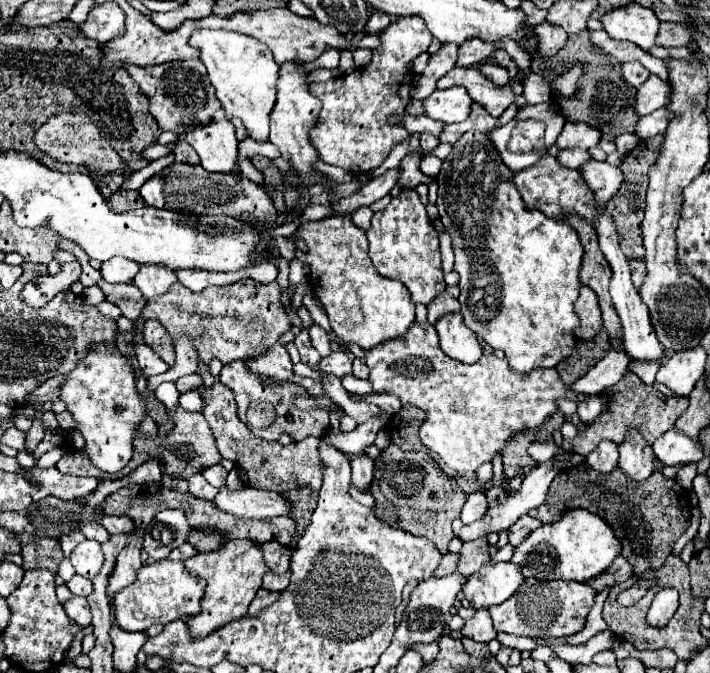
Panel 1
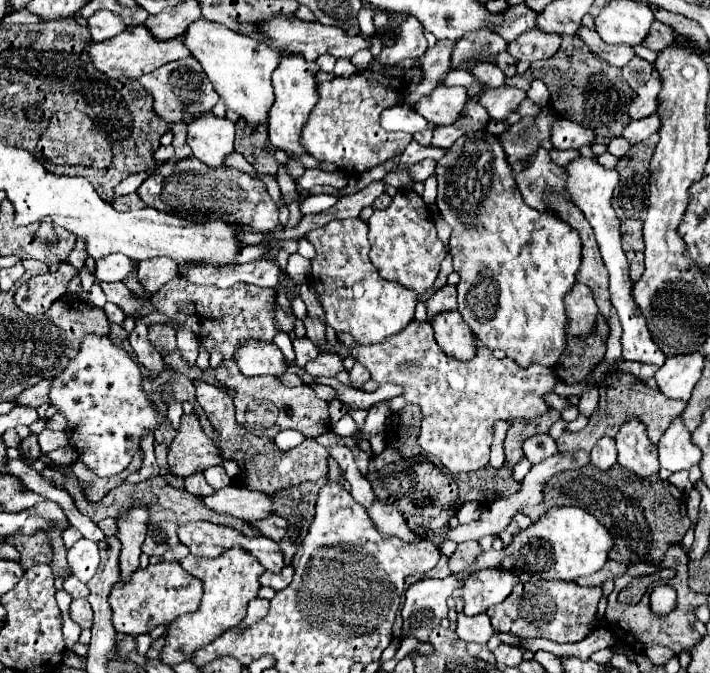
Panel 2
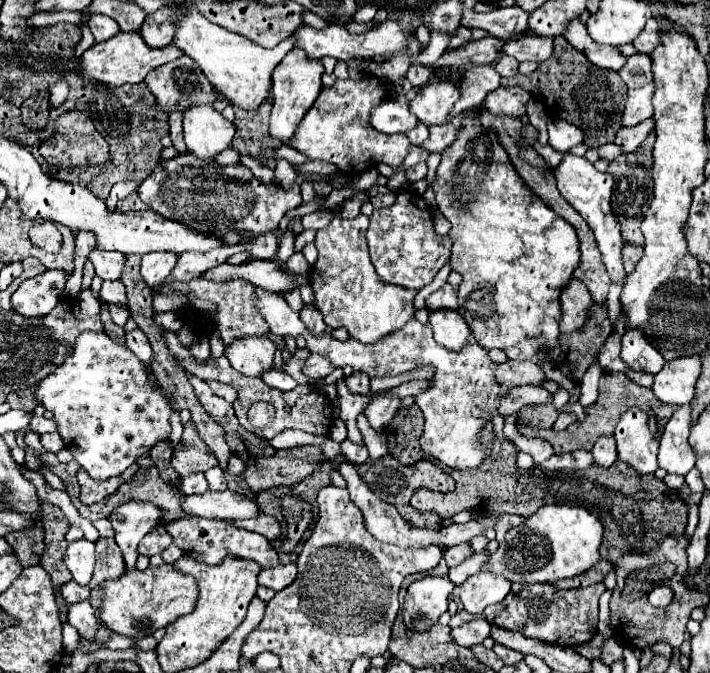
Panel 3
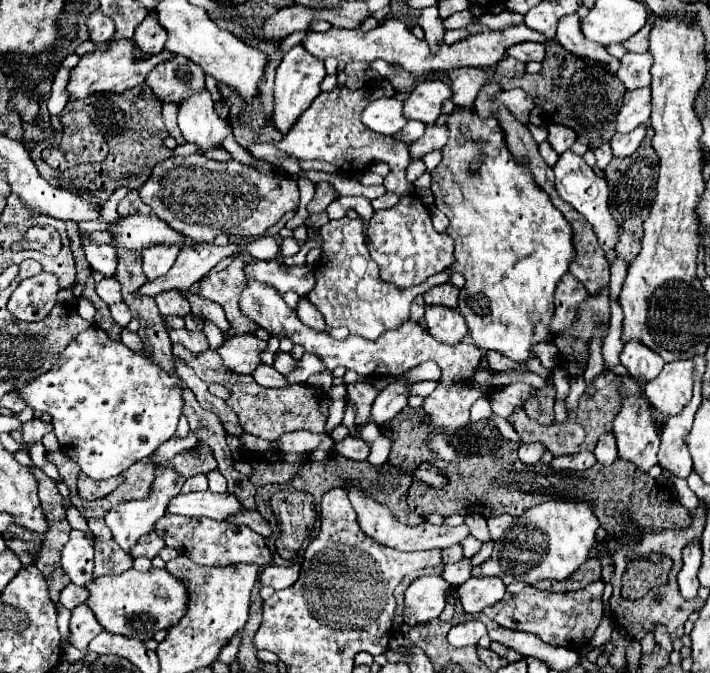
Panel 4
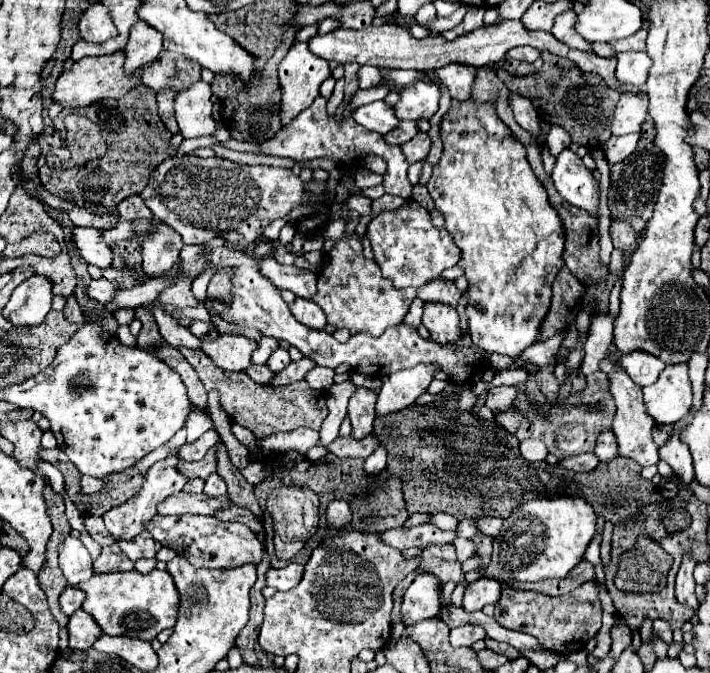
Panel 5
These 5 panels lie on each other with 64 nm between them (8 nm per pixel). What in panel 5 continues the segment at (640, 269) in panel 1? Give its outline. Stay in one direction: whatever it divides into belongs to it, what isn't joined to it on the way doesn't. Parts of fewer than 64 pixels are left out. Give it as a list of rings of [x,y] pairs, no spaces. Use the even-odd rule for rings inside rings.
[[[612,222],[610,236],[614,240],[614,246],[620,250],[626,250],[634,242],[634,238],[638,238],[636,232],[630,226],[626,226],[626,222]]]

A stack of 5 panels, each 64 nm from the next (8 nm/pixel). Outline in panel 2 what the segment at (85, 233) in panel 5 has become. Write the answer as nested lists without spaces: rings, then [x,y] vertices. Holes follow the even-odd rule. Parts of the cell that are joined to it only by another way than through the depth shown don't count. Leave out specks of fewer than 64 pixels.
[[[108,254],[96,260],[96,278],[102,282],[122,282],[134,270],[134,262],[124,254]]]

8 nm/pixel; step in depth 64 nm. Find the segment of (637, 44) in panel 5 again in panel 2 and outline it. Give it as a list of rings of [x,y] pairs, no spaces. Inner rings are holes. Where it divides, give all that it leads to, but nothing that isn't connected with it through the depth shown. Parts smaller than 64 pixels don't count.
[[[654,20],[654,26],[650,28],[650,34],[646,36],[646,42],[642,42],[642,46],[658,52],[658,50],[670,46],[672,40],[674,40],[672,28],[666,26],[666,24],[662,24],[662,22],[658,22],[658,20]]]

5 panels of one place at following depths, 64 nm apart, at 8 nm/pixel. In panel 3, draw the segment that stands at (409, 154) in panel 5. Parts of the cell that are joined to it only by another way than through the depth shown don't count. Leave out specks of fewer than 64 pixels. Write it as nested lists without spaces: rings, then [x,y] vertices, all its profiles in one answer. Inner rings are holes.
[[[458,114],[452,122],[448,124],[438,124],[438,126],[430,126],[430,138],[426,138],[426,142],[422,142],[420,146],[428,152],[442,152],[444,148],[448,148],[454,138],[456,138],[456,132],[460,128],[460,122],[462,122],[462,114]]]

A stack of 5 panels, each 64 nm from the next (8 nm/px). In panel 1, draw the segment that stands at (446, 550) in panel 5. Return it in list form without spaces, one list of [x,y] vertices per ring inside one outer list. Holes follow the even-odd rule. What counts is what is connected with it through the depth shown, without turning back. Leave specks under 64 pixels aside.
[[[486,536],[478,538],[478,540],[470,540],[462,544],[462,550],[458,552],[458,564],[456,564],[456,572],[460,572],[462,576],[472,576],[474,572],[478,572],[482,566],[488,564],[490,552],[488,552],[488,540]]]

